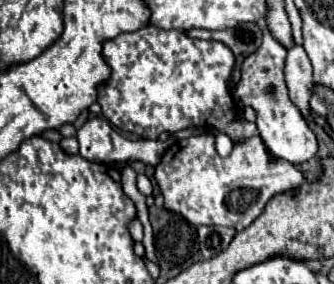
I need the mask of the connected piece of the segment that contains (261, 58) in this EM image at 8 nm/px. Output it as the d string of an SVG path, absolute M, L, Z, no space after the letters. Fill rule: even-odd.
M261 24L263 30L263 42L257 48L257 52L253 52L251 56L247 56L241 64L241 80L233 92L233 98L239 106L251 106L257 112L257 128L259 128L259 136L269 152L269 156L273 156L275 160L287 160L287 162L307 162L309 158L313 158L317 154L317 138L313 134L313 130L307 126L307 122L301 118L299 108L289 100L287 86L285 86L283 64L285 64L285 48L271 36L267 24ZM275 86L275 92L269 92L267 88Z

